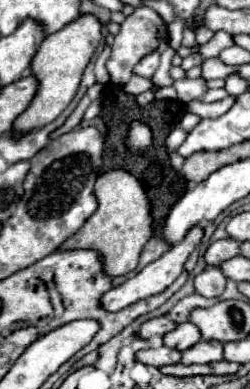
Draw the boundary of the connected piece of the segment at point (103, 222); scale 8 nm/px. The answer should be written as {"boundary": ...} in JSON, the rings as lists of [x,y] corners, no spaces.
{"boundary":[[[113,169],[99,175],[95,195],[99,207],[89,221],[85,221],[85,225],[69,237],[65,245],[61,245],[61,249],[97,249],[105,261],[105,269],[109,269],[109,275],[125,275],[137,267],[139,255],[153,235],[149,197],[137,177],[125,169]]]}

